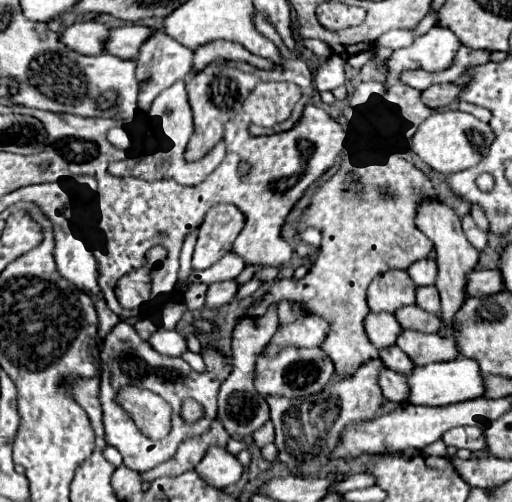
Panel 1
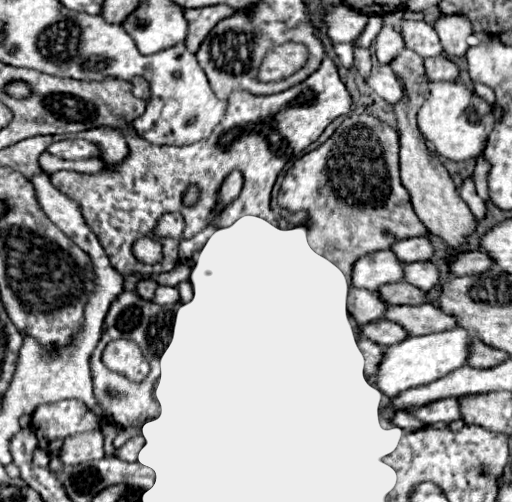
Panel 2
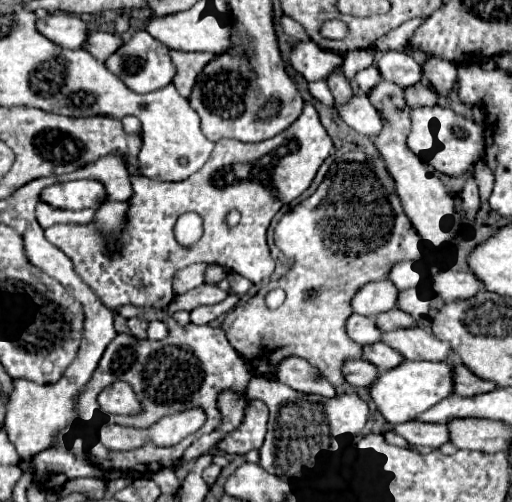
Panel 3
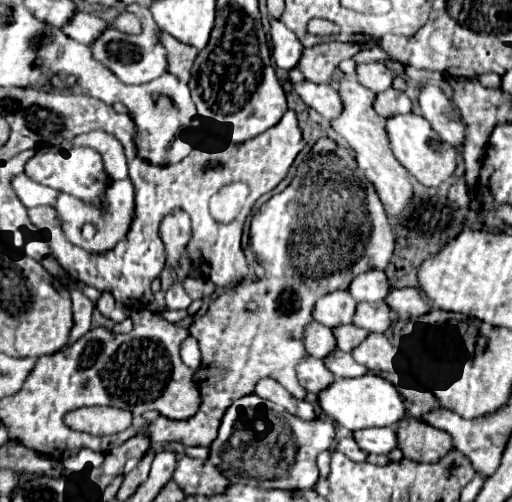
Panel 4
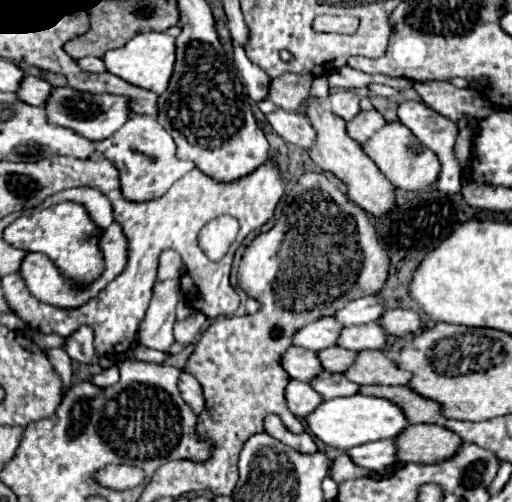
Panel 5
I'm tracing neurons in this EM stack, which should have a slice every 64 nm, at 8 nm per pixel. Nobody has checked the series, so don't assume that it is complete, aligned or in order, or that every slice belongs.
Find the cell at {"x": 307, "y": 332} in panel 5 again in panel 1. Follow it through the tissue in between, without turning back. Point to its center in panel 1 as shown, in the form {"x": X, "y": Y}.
{"x": 391, "y": 289}

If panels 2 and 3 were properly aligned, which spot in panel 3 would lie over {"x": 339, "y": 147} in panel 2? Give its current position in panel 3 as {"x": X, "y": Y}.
{"x": 335, "y": 192}

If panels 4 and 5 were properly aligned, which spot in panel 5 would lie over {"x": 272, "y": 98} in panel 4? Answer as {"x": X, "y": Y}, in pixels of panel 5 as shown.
{"x": 253, "y": 132}

